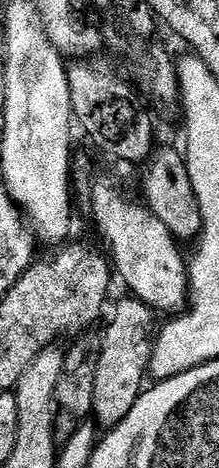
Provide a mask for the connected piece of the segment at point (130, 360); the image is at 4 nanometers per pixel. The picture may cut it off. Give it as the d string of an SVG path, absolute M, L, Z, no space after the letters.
M125 297L114 307L114 316L110 319L110 324L106 327L106 332L101 332L100 342L102 345L102 352L100 353L100 361L96 365L96 401L94 402L93 418L96 420L97 426L102 429L113 429L116 425L120 425L120 421L124 421L124 417L128 417L128 413L132 413L132 405L136 405L136 401L142 396L144 384L147 382L148 372L150 370L150 353L152 350L152 336L156 331L156 323L154 327L154 319L156 319L155 312L151 311L147 303L141 303L137 297Z

